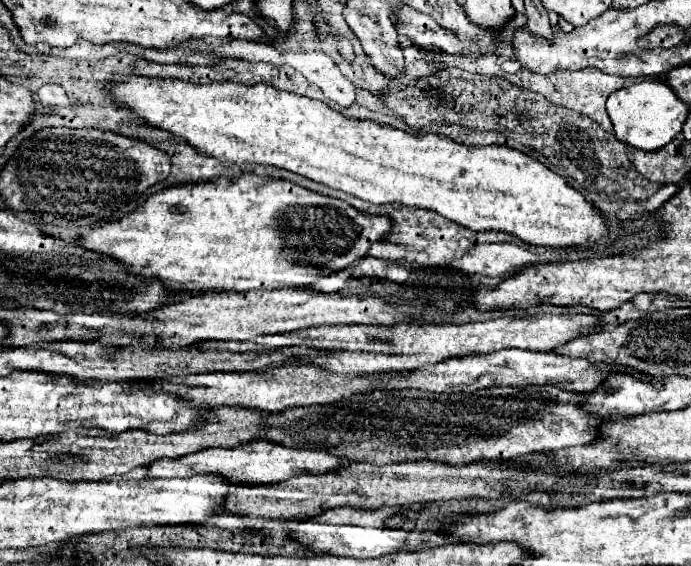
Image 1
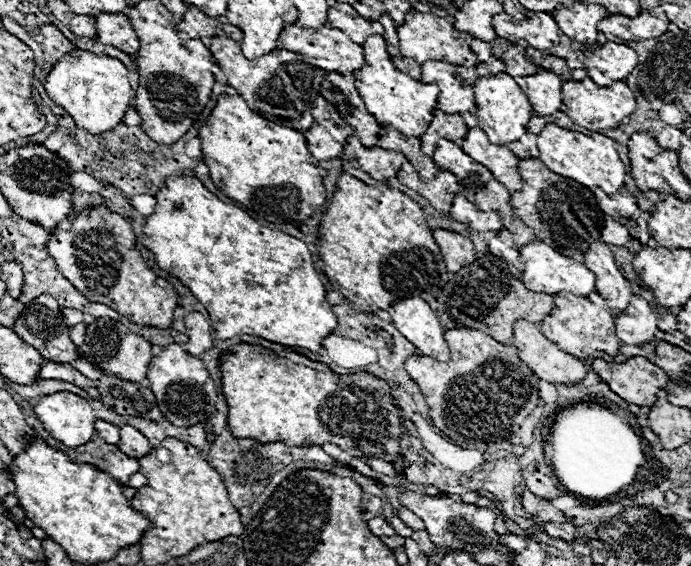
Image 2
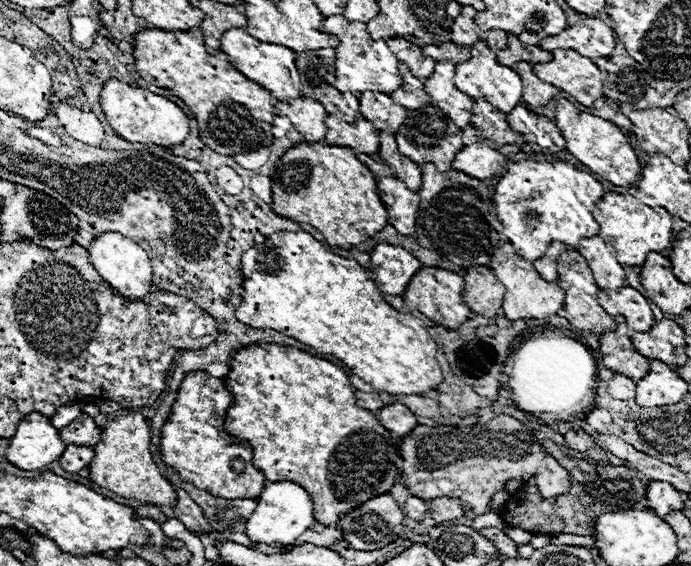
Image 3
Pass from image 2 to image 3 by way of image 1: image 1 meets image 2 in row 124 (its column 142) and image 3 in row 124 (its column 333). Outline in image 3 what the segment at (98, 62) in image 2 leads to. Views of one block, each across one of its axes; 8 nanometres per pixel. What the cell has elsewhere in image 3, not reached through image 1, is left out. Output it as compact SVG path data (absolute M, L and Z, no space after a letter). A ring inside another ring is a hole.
M110 78L100 92L100 106L110 128L128 142L156 144L156 146L180 146L188 136L186 114L164 96L152 94L146 88L132 88L116 78Z

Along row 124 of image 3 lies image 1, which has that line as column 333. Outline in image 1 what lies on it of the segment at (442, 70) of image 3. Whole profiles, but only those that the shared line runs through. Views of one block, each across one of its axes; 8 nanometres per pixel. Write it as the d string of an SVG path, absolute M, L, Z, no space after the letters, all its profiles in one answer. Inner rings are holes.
M250 440L248 444L240 444L234 448L206 448L202 452L186 454L180 458L160 458L148 466L148 478L190 478L190 476L220 476L234 484L278 484L298 474L324 474L344 464L336 456L318 450L288 450L284 446L270 446L272 442Z

